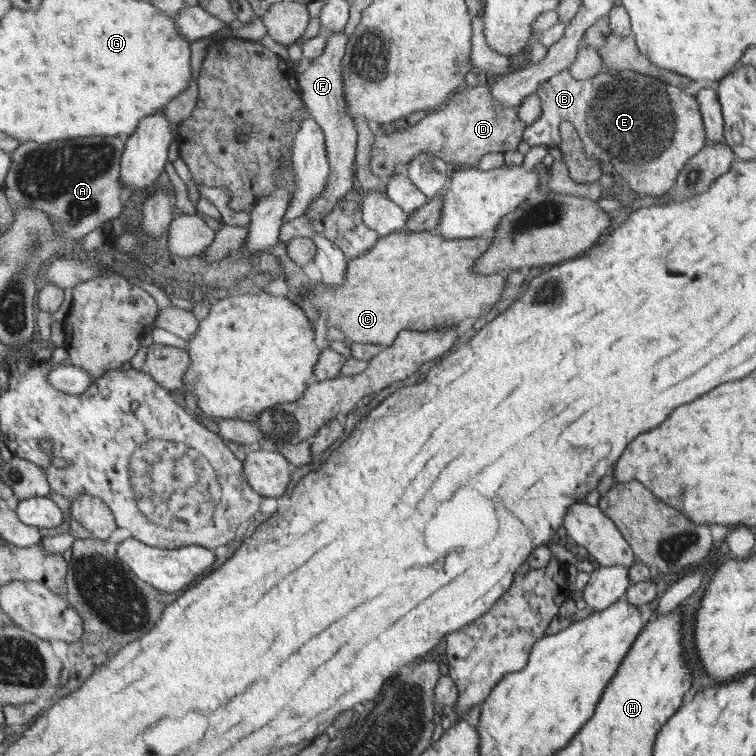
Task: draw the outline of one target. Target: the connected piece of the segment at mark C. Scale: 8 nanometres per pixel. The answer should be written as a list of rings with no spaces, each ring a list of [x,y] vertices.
[[[403,228],[399,232],[379,237],[377,243],[370,250],[367,250],[367,252],[365,252],[362,256],[348,259],[345,281],[342,286],[327,286],[327,284],[323,284],[321,281],[311,282],[311,287],[306,286],[305,295],[300,292],[298,296],[302,297],[302,299],[307,299],[314,304],[314,308],[318,309],[320,316],[325,318],[326,321],[329,321],[328,326],[339,326],[342,329],[342,332],[344,332],[347,336],[347,342],[349,344],[368,343],[386,347],[393,344],[401,330],[436,330],[437,328],[457,328],[457,326],[460,326],[464,320],[470,320],[470,318],[474,318],[474,320],[476,320],[477,318],[484,316],[482,314],[484,310],[491,310],[494,304],[501,299],[502,292],[504,292],[507,274],[496,273],[485,275],[477,273],[473,269],[475,262],[477,262],[477,260],[485,254],[491,244],[493,244],[493,240],[490,235],[478,238],[447,239],[446,237],[443,237],[437,229],[434,231],[408,231],[406,228]]]

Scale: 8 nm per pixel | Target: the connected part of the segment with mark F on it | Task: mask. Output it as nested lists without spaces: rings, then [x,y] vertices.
[[[333,32],[327,35],[327,47],[324,52],[311,60],[309,69],[298,73],[298,82],[302,87],[302,98],[312,118],[321,126],[325,133],[326,152],[329,160],[329,177],[324,192],[313,200],[306,211],[309,218],[324,218],[338,205],[354,186],[354,156],[356,156],[356,130],[349,115],[349,106],[345,98],[345,80],[343,64],[347,52],[348,38],[344,32]]]

